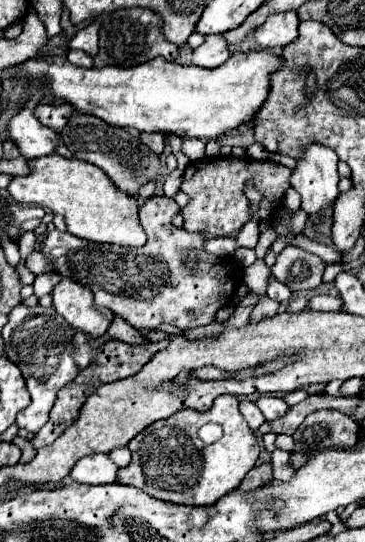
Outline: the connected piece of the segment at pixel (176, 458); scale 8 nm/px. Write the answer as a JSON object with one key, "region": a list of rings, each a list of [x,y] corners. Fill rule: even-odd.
{"region":[[[234,395],[216,397],[214,405],[204,413],[184,409],[176,413],[176,417],[152,423],[148,429],[144,429],[144,433],[140,433],[140,437],[130,441],[128,449],[132,451],[132,461],[128,467],[120,469],[120,483],[134,485],[156,499],[178,505],[216,503],[222,495],[240,485],[244,475],[254,467],[260,453],[256,435],[238,411],[238,399]],[[206,423],[222,425],[224,435],[220,441],[212,445],[202,443],[198,429]]]}

